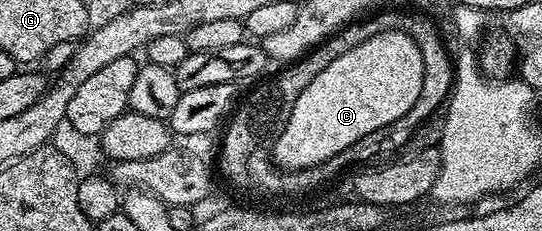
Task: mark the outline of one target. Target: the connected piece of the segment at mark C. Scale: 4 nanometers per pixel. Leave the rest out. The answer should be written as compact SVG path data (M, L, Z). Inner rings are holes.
M388 29L379 35L343 51L295 99L291 119L283 127L272 147L272 160L282 170L304 170L331 159L351 147L371 131L395 123L417 105L423 87L423 55L411 35Z

